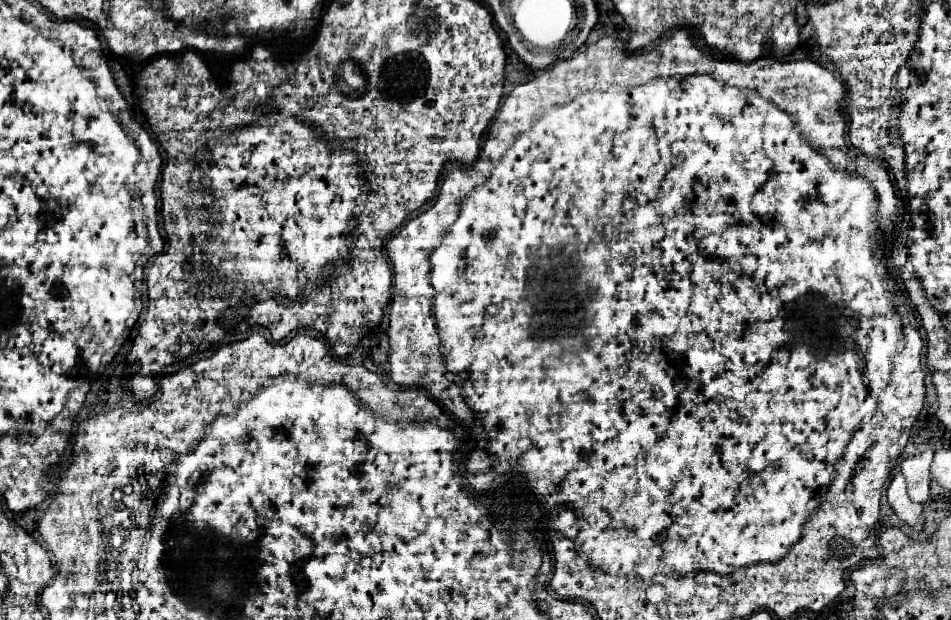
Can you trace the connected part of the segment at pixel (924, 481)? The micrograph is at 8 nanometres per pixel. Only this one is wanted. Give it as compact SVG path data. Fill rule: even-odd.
M923 451L923 453L915 453L913 457L903 459L901 463L901 473L907 479L907 493L917 503L925 503L929 497L931 461L933 461L933 451Z

